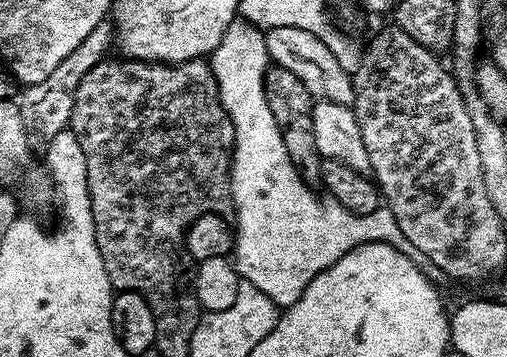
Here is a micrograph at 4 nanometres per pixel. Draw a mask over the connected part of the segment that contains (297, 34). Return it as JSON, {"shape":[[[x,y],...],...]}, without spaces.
{"shape":[[[270,27],[264,32],[267,53],[276,66],[295,73],[303,85],[313,94],[314,100],[326,99],[332,103],[346,105],[353,102],[353,77],[350,72],[339,65],[335,53],[331,53],[329,44],[325,43],[315,33],[307,33],[307,29],[291,29],[290,27]]]}

